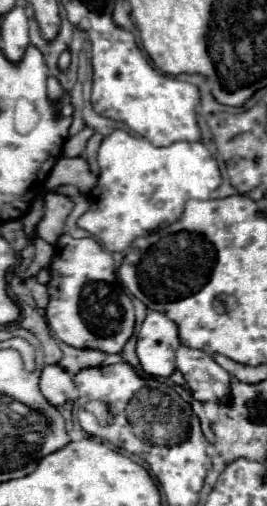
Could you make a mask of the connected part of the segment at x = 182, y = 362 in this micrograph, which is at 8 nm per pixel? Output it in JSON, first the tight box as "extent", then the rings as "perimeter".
{"extent":[176,346,230,400],"perimeter":[[[180,346],[176,350],[176,366],[184,374],[186,384],[196,400],[228,400],[230,374],[224,368],[220,368],[210,354],[188,346]]]}

